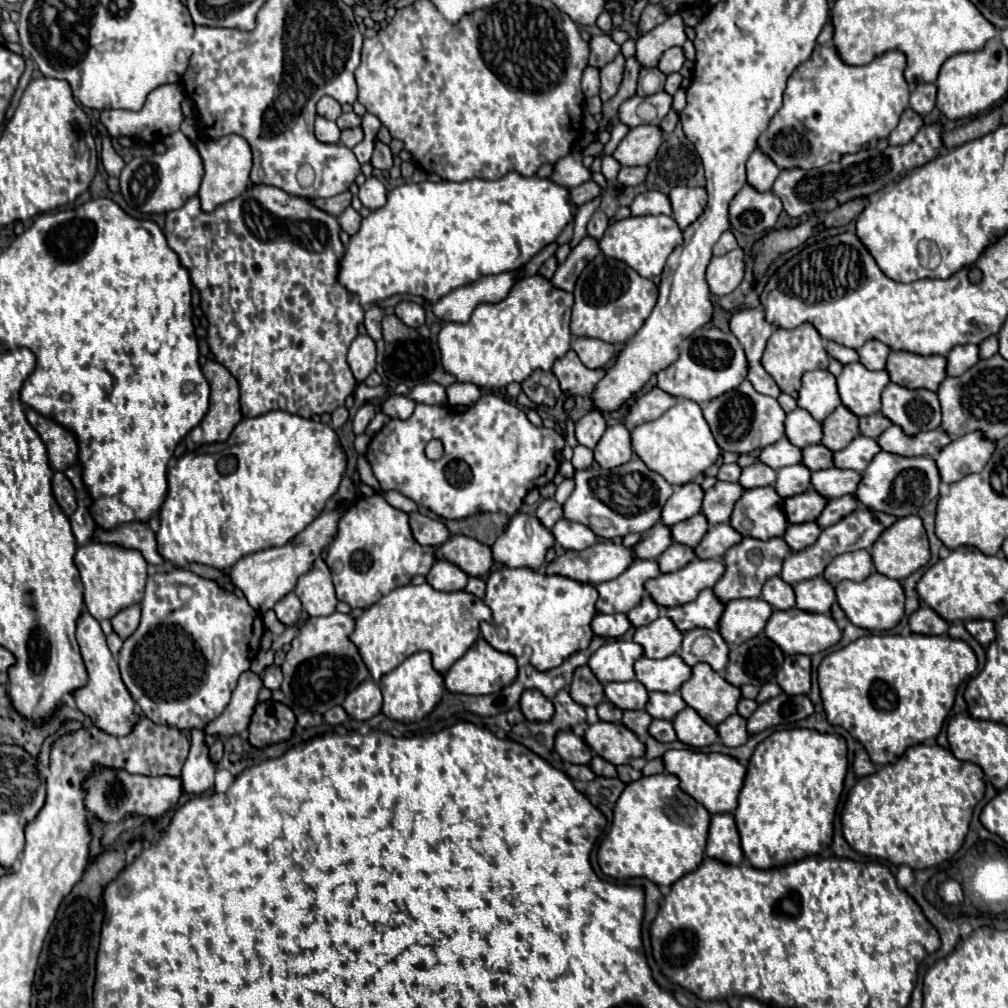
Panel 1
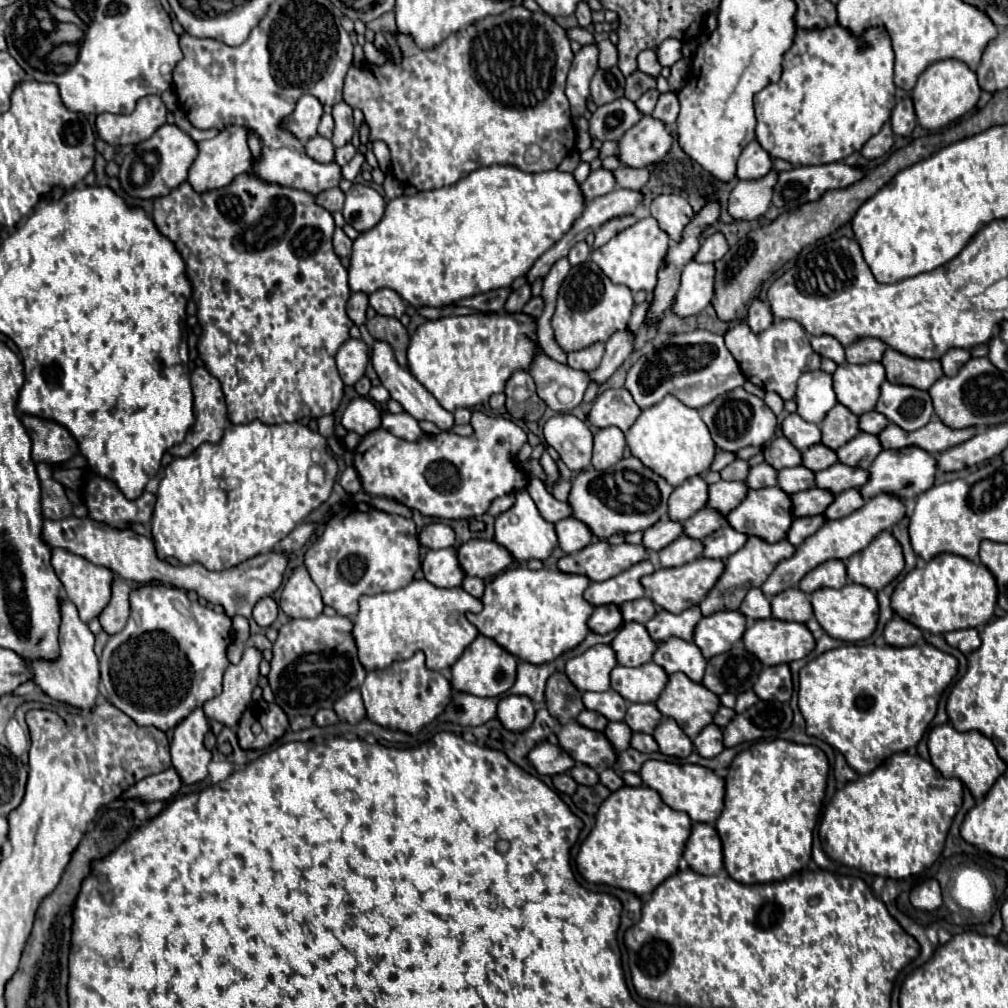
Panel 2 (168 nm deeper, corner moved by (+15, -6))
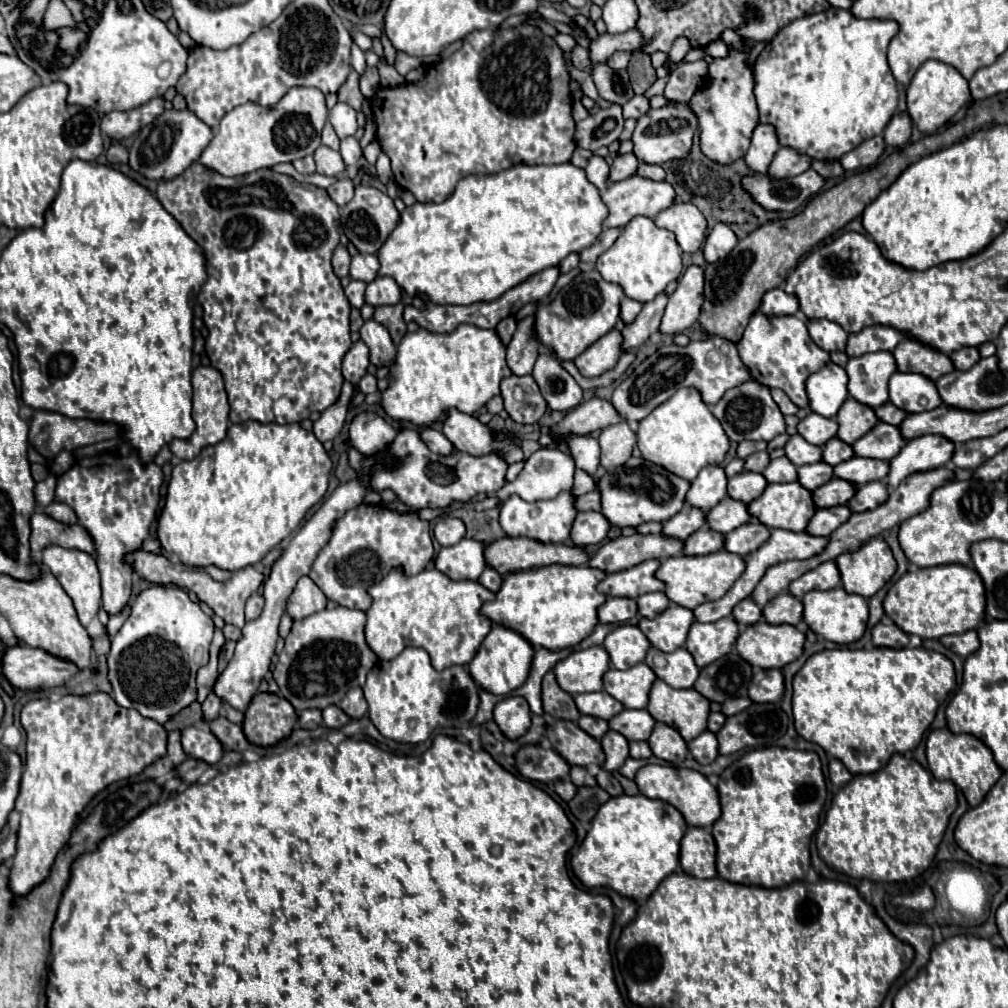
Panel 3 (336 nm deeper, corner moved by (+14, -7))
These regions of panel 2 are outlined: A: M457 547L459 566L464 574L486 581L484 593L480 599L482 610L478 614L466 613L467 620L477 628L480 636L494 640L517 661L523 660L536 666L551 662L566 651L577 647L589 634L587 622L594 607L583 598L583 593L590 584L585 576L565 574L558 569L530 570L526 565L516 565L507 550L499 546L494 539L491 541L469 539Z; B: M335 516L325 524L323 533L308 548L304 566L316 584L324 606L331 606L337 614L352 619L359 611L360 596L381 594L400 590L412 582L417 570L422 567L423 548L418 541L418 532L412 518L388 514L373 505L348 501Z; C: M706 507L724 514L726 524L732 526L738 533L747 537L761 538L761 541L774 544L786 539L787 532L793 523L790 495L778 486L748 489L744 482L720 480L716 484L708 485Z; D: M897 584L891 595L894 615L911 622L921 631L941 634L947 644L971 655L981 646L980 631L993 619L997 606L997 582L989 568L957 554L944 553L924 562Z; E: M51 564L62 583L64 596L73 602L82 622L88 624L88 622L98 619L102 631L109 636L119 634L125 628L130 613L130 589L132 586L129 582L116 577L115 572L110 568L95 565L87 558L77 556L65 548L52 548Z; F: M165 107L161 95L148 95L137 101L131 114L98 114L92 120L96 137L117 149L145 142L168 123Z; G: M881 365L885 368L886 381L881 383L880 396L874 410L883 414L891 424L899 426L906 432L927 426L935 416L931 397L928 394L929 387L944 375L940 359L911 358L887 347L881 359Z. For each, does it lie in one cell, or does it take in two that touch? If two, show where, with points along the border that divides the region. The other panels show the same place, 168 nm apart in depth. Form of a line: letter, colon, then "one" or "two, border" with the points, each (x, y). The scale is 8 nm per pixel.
A: two, border (514, 564), (499, 572), (485, 580)
B: one
C: two, border (748, 489), (744, 498), (725, 515)
D: two, border (978, 629), (965, 627), (963, 629), (952, 629), (941, 634)
E: two, border (115, 576), (112, 581), (110, 599), (98, 615), (98, 618)
F: one
G: two, border (886, 381), (910, 385), (927, 391)

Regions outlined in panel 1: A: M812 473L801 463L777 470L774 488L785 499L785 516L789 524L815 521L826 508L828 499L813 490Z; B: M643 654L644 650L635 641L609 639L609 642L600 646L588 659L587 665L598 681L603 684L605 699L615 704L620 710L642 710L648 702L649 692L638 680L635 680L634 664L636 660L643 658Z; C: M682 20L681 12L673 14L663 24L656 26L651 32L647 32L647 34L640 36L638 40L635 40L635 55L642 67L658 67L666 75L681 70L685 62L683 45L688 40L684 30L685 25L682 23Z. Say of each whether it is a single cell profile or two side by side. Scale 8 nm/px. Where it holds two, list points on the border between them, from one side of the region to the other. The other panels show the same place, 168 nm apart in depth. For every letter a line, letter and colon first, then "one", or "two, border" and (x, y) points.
A: two, border (812, 489), (798, 493), (784, 498)
B: two, border (634, 679), (610, 681), (603, 685)
C: two, border (682, 45), (678, 44), (668, 47), (661, 54), (658, 66)

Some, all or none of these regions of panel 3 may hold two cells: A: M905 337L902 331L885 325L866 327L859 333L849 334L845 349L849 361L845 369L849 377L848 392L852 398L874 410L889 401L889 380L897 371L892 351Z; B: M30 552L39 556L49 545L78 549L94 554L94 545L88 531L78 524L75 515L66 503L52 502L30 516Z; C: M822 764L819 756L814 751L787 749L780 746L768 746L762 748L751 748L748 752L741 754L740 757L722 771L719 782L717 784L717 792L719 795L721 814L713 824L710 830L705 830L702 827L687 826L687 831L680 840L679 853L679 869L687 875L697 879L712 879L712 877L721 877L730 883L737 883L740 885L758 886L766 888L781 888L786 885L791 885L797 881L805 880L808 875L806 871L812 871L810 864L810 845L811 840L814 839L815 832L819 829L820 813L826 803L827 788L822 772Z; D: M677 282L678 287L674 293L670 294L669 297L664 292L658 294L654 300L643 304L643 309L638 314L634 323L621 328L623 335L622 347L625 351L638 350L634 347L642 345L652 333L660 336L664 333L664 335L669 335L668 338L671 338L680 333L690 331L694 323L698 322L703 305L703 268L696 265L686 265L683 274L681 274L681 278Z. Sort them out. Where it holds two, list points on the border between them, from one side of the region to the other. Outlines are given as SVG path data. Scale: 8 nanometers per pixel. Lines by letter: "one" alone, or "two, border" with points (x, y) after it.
A: two, border (891, 352), (889, 350), (875, 350), (849, 358)
B: two, border (40, 510), (60, 522), (77, 524)
C: two, border (710, 830), (715, 843), (717, 875)
D: two, border (669, 297), (659, 322), (658, 333)

